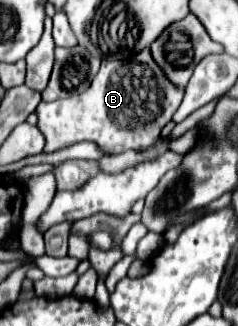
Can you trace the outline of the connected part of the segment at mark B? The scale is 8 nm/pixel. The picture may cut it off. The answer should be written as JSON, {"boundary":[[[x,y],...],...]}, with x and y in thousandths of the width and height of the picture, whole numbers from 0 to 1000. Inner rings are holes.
{"boundary":[[[626,147],[525,184],[433,184],[408,233],[349,288],[155,325],[164,399],[189,417],[189,460],[231,466],[324,436],[399,436],[433,472],[609,460],[660,436],[676,393],[727,362],[761,319],[769,276],[702,252],[643,190]]]}

